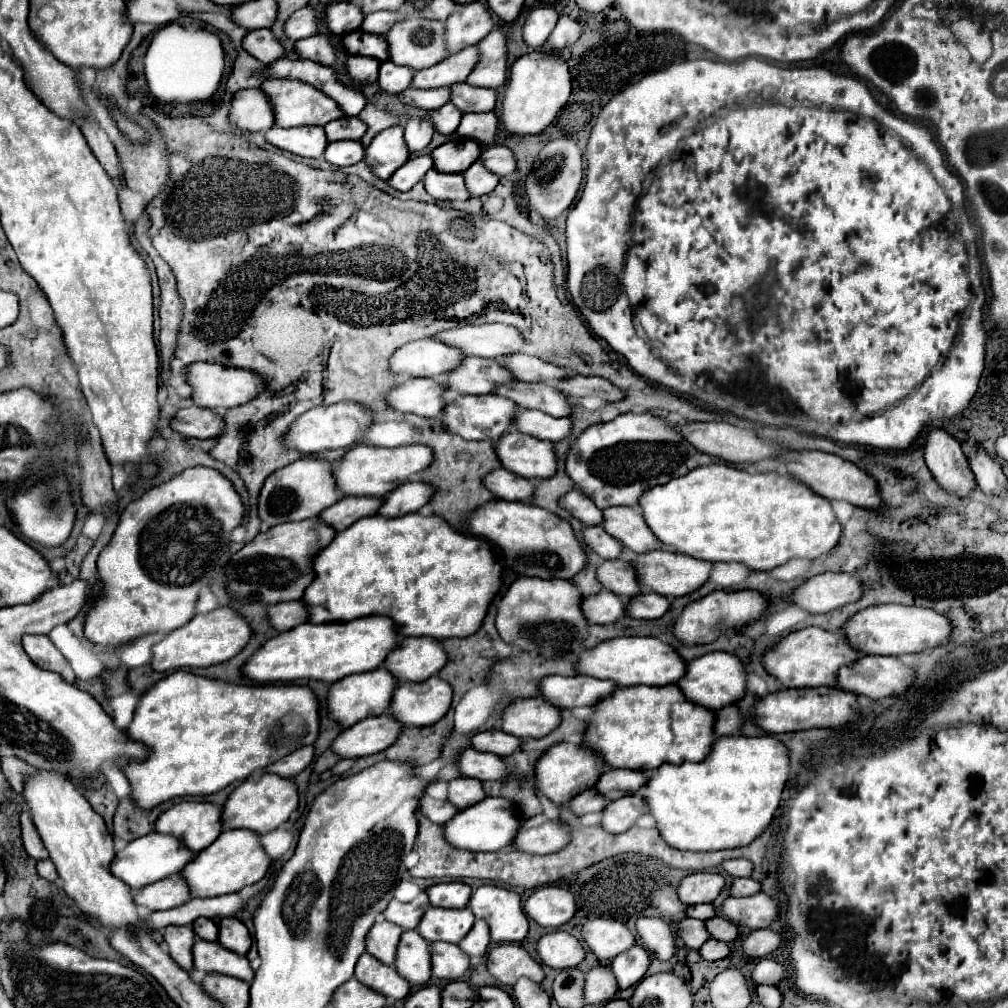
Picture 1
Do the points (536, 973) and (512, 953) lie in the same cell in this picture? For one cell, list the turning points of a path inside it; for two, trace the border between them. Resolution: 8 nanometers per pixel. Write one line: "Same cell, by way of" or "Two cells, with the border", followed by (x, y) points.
Same cell, by way of (526, 960)

